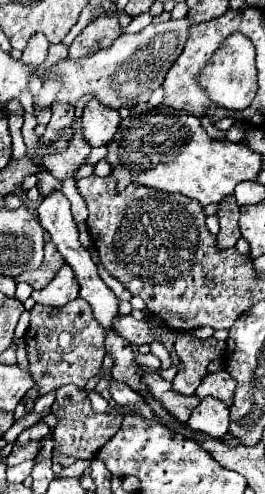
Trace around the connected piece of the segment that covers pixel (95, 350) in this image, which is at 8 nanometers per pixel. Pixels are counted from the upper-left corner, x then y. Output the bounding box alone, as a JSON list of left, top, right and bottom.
[26,297,106,395]

